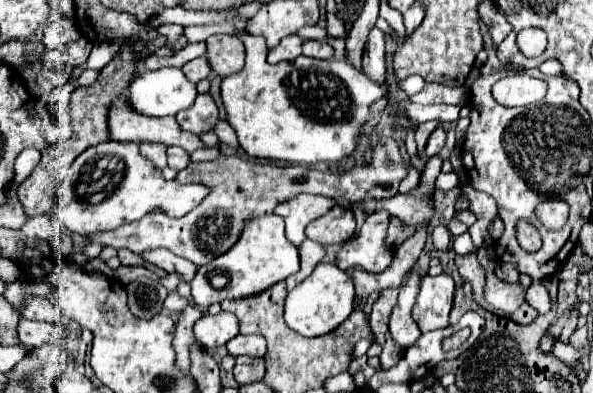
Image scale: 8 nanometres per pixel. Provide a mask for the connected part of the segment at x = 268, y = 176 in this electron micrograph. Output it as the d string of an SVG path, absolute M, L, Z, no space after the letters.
M379 138L373 148L373 162L363 168L353 168L345 174L319 172L307 166L273 166L259 164L253 160L243 160L237 156L219 156L211 162L189 164L175 178L177 184L203 184L209 188L209 196L201 200L197 208L181 218L171 218L165 212L151 212L133 224L123 224L113 232L97 232L97 236L87 236L89 242L99 242L103 246L127 248L137 254L151 248L169 248L173 254L191 260L195 266L209 264L213 258L227 252L243 228L243 220L249 216L261 216L275 210L283 200L289 200L301 192L323 194L339 200L341 204L355 204L363 198L387 198L397 194L399 182L405 178L405 166L399 154L399 146L393 138Z

